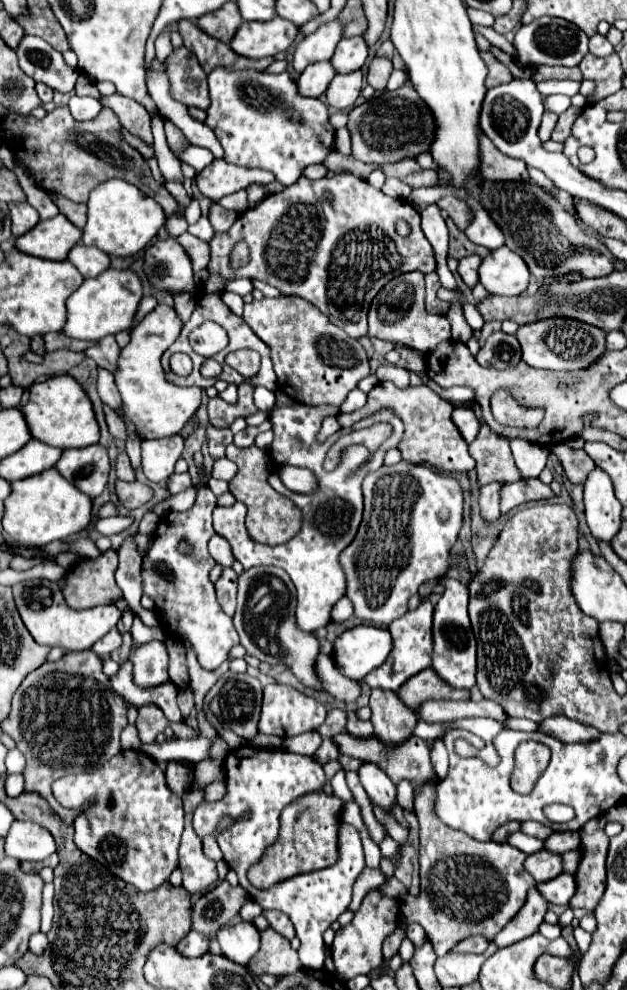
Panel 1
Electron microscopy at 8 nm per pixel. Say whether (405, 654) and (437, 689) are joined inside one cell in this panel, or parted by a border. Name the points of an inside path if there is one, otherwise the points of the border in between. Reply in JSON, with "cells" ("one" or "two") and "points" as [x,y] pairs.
{"cells":"two","points":[[397,692],[399,687],[413,677],[413,675],[423,671],[423,669],[430,668]]}

